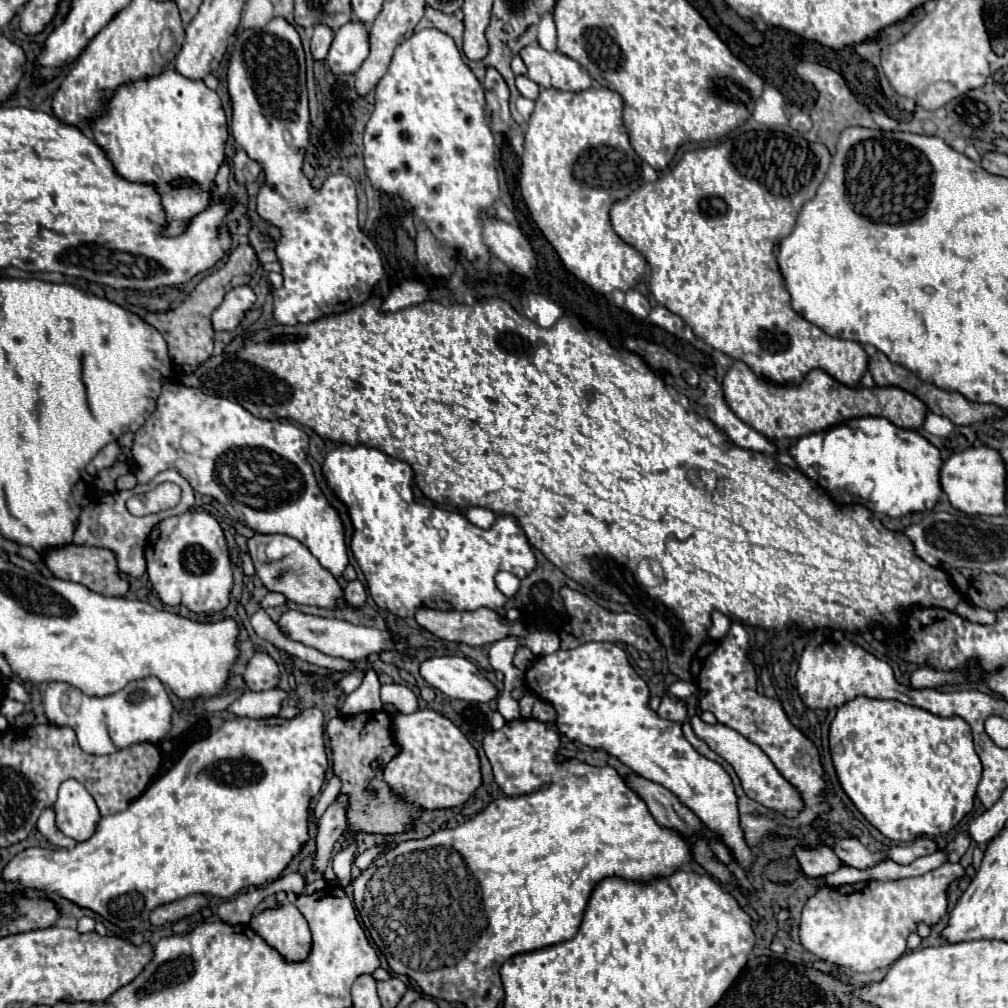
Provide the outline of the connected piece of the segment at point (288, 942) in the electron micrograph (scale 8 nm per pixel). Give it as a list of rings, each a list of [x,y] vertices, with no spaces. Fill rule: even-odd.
[[[288,902],[282,908],[272,908],[254,916],[250,928],[290,962],[302,962],[310,954],[310,928],[304,916],[298,912],[295,902]]]

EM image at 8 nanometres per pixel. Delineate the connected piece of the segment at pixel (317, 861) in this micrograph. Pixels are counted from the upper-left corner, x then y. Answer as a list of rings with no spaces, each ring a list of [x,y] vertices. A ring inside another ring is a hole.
[[[340,798],[340,802],[334,802],[328,806],[328,810],[324,812],[320,826],[318,826],[318,838],[316,838],[316,856],[314,856],[314,872],[324,872],[332,852],[334,852],[334,844],[336,840],[340,840],[342,832],[346,830],[346,818],[344,818],[344,800]]]

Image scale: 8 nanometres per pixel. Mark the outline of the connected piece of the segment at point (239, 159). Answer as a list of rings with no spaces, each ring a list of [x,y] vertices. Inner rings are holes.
[[[236,150],[234,158],[232,158],[232,172],[234,172],[234,178],[240,186],[254,182],[258,178],[258,170],[260,170],[258,162],[250,160],[244,150]]]

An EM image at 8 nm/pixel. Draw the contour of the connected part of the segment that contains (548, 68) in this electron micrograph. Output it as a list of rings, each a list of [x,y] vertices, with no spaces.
[[[530,44],[522,48],[520,56],[528,68],[528,78],[542,88],[580,92],[592,86],[588,72],[566,54],[546,52],[538,44]]]

